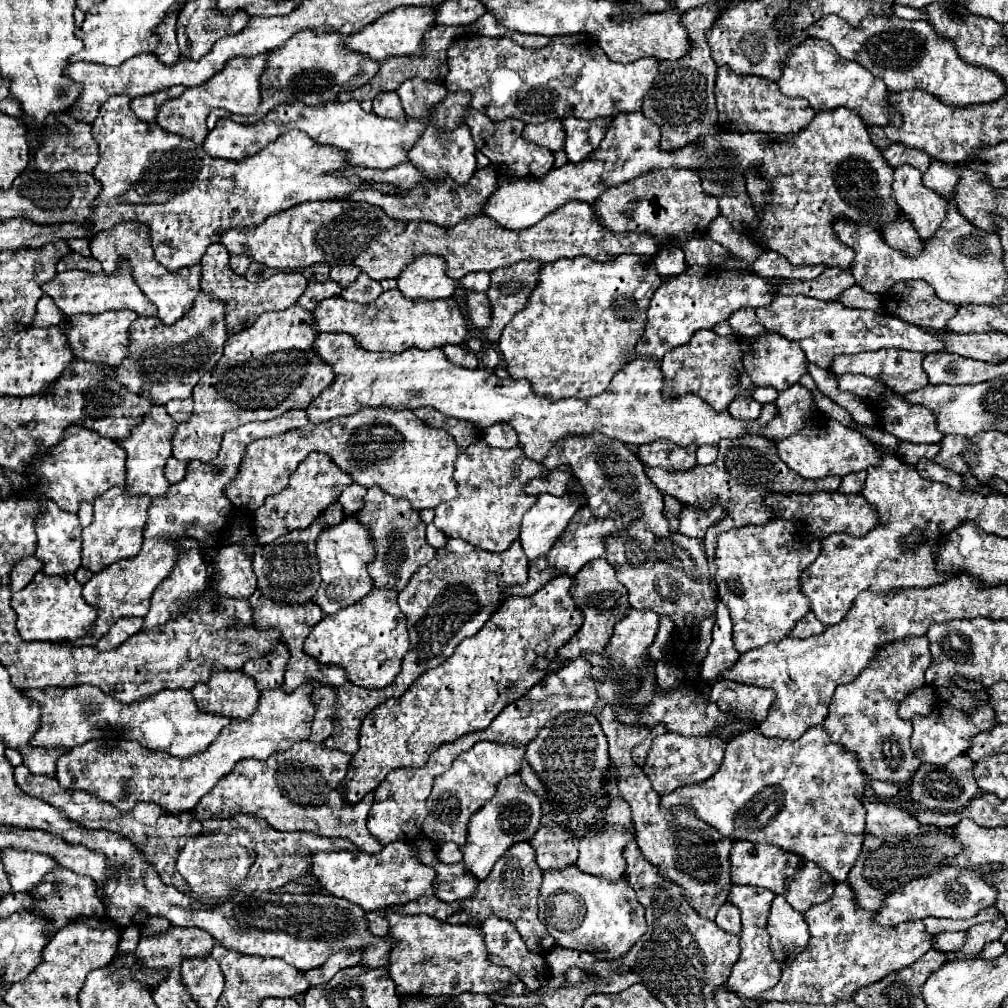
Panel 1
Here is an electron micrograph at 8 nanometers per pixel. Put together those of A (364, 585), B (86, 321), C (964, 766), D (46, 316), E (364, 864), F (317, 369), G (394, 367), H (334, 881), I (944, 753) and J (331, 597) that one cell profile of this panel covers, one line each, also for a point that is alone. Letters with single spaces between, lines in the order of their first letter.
A J
B
C
D
E H
F
G
I

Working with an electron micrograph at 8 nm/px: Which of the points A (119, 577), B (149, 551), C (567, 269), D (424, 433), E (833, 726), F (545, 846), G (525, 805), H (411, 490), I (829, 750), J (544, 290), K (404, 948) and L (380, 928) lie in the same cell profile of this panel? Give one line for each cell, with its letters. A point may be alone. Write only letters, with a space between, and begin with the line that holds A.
A B
C J
D H
E
F
G
I
K
L

